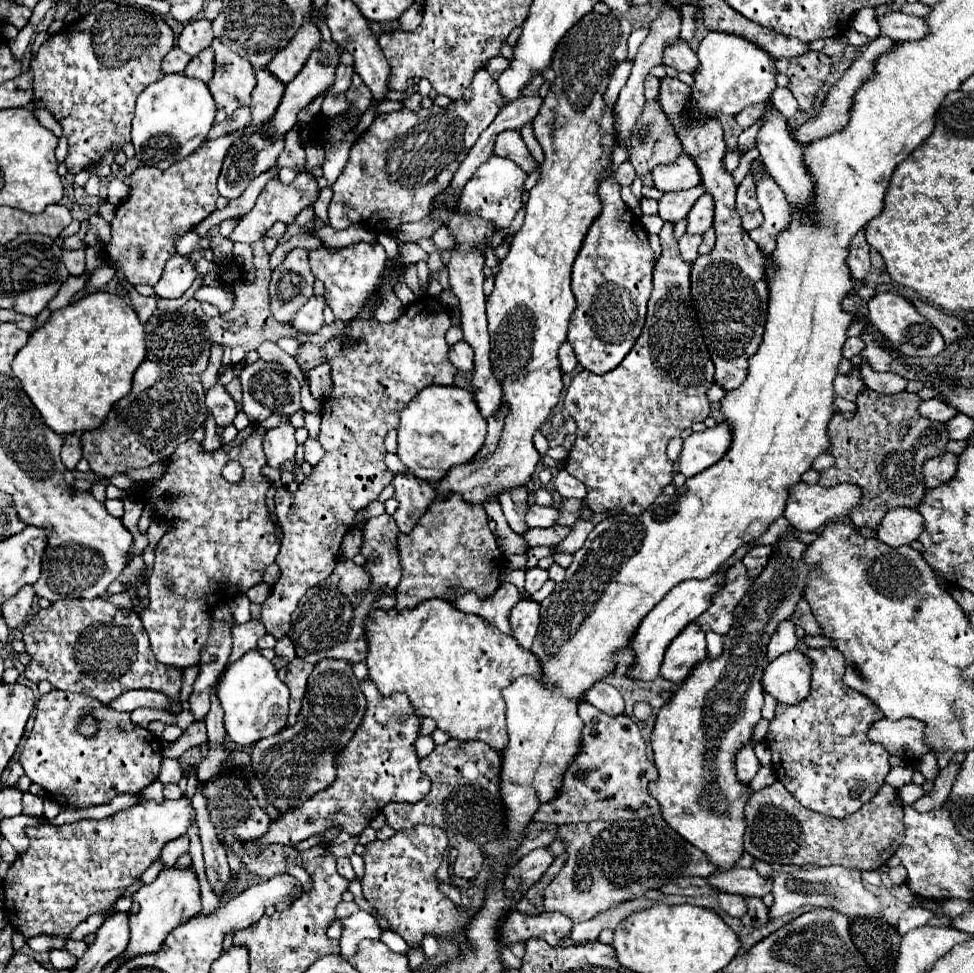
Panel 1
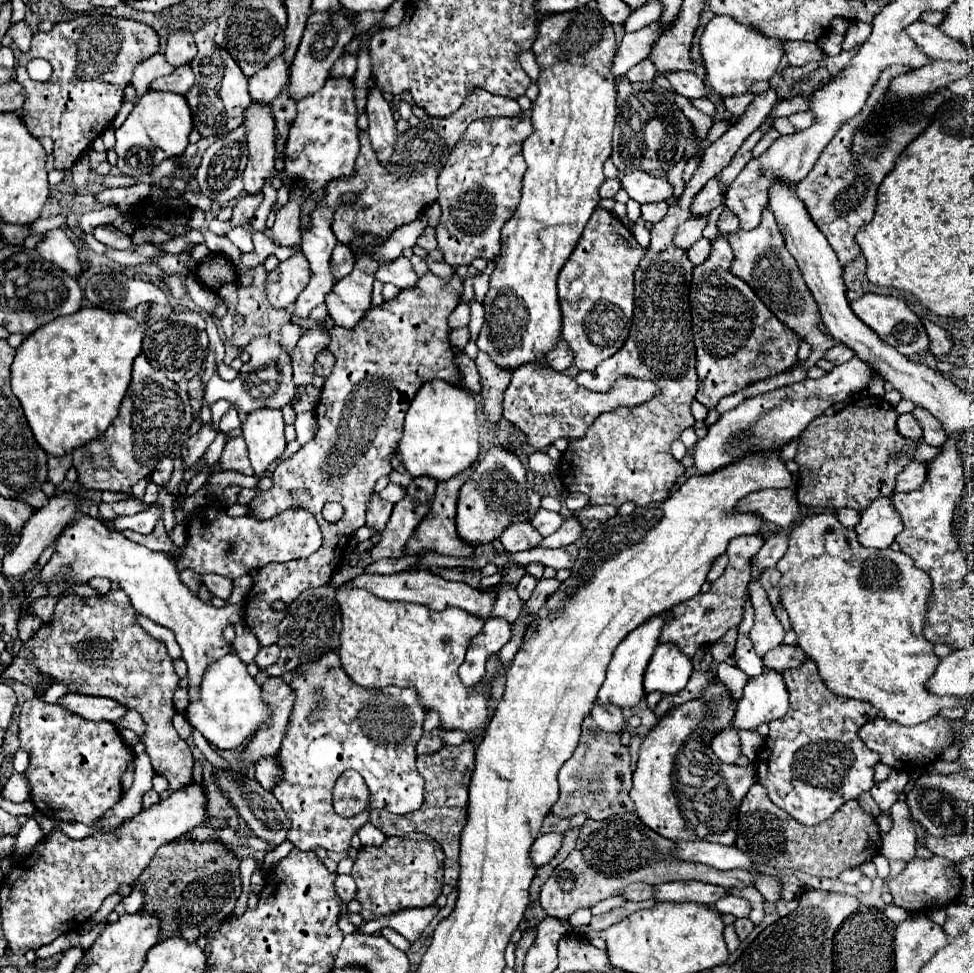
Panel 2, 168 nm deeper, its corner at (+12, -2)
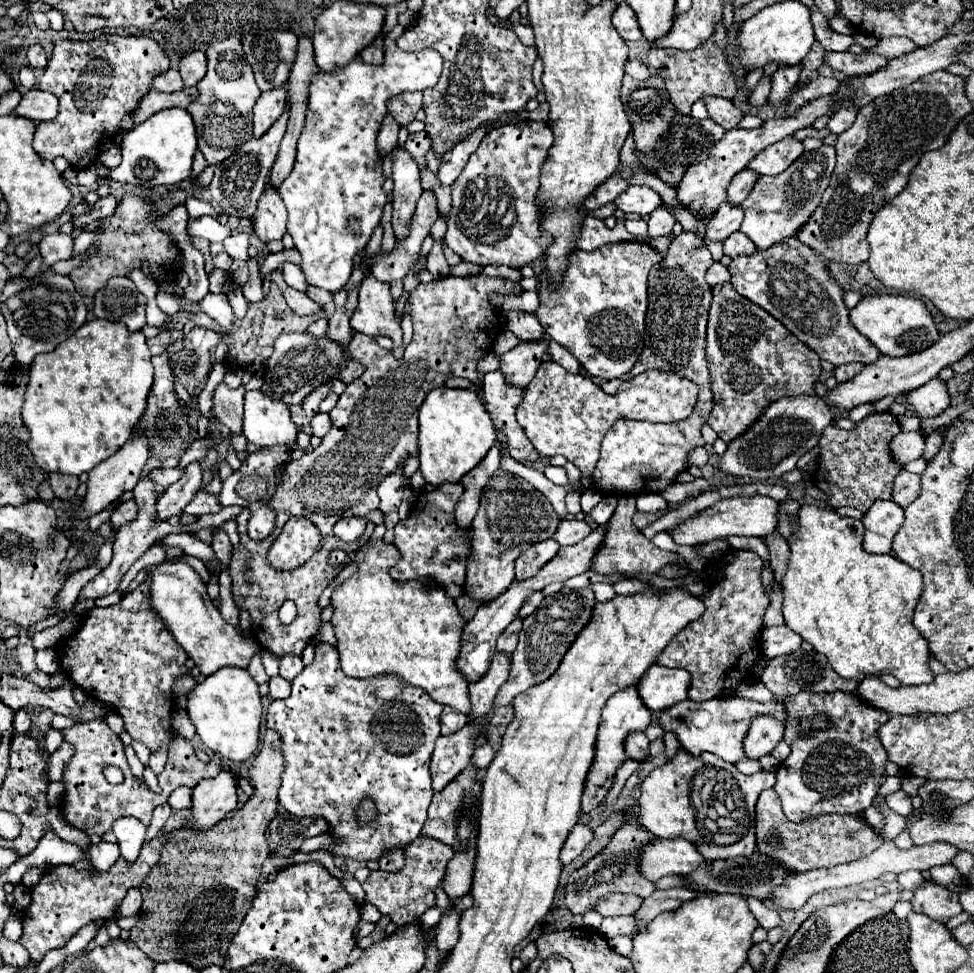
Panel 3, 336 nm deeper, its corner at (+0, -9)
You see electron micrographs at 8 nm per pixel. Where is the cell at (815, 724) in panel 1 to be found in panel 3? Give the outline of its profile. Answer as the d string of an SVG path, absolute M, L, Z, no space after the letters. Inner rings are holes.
M798 692L796 696L784 698L784 706L786 706L786 712L790 714L790 720L788 720L788 726L784 732L784 740L790 744L792 752L776 770L774 790L778 792L778 796L782 800L786 818L792 822L800 822L800 820L816 818L816 816L824 816L824 814L864 812L872 804L874 796L878 794L882 774L886 774L888 756L886 756L886 750L880 744L876 732L884 722L888 722L890 714L860 700L856 692L820 692L820 694L818 692ZM818 714L828 716L830 728L820 728L820 730L812 728L808 734L802 732L800 730L802 720L814 718Z

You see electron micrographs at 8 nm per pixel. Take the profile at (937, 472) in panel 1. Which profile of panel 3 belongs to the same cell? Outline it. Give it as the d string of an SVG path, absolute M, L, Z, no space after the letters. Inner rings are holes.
M902 470L894 480L892 500L902 508L906 508L912 500L916 500L918 494L920 494L920 474L910 474Z

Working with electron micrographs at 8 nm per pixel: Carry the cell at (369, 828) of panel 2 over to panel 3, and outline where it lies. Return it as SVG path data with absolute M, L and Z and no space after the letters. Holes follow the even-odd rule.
M388 848L388 850L384 850L384 854L380 856L378 864L380 864L382 870L388 870L388 872L400 870L404 866L404 850L400 850L400 848Z

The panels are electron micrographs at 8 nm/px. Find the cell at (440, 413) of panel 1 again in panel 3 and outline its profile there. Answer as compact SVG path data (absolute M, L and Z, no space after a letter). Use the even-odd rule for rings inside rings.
M446 388L432 390L420 406L420 472L426 482L438 486L442 482L460 482L474 466L478 466L488 450L496 444L496 428L474 390Z

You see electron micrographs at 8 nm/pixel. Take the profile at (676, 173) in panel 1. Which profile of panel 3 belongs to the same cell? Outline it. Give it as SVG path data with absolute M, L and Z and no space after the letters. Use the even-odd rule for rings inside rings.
M630 186L614 202L620 210L636 212L640 216L650 216L656 208L660 208L664 204L660 194L648 186Z

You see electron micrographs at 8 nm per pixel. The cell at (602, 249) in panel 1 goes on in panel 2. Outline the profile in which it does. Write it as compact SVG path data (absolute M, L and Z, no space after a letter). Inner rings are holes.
M598 207L558 275L558 301L562 311L560 337L566 339L574 351L574 365L580 371L594 371L624 345L632 325L634 271L642 257L644 247L638 245L630 229L610 211Z

